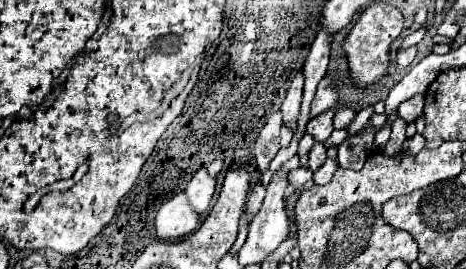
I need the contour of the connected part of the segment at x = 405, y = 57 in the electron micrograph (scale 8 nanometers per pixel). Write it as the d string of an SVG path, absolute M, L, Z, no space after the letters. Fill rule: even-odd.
M415 46L405 48L405 50L399 50L399 52L397 52L397 64L399 64L401 68L407 68L407 66L413 62L415 52L417 52L417 48L415 48Z

